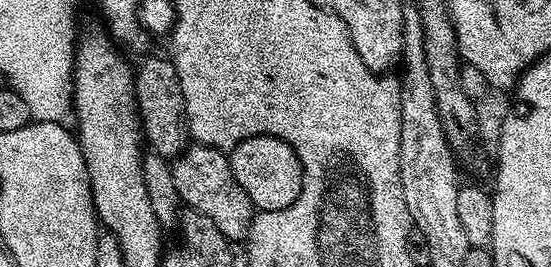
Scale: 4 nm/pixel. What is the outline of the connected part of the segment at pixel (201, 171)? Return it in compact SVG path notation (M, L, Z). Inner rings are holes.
M196 143L181 151L175 159L171 160L171 165L174 189L178 189L181 204L210 217L212 224L229 241L247 240L257 208L252 206L246 189L238 185L225 152L219 151L216 147L208 147L204 143Z

